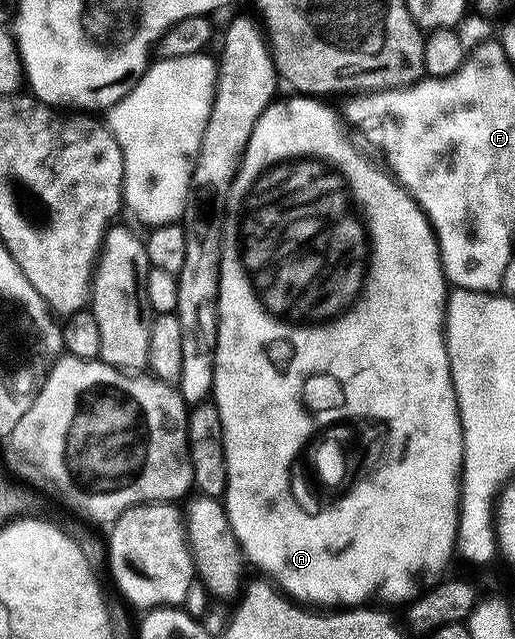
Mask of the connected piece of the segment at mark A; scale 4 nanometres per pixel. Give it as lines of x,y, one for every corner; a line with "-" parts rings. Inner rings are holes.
293,97
270,103
269,108
259,117
255,129
251,133
251,141
247,141
245,156
241,158
241,167
237,170
236,182
253,183
249,196
245,199
245,212
241,215
241,232
224,240
221,245
221,276
217,290
217,348
215,349
215,373
213,374
212,402
217,404
219,417
223,425
223,449
227,461
227,485
223,502
225,512
231,521
231,529
241,546
241,553
250,564
253,563
262,571
266,580
272,581
288,598
301,605
316,605
321,609
352,609
370,602
376,591
385,590
385,599
389,603
408,604
416,599
430,585
436,584
445,574
445,566
449,558
454,558
457,545
457,518
461,515
461,466
463,466
463,429
457,408
455,389
451,381
449,358
445,348
445,304
447,302
447,280
441,267
441,250
437,247
437,236
421,207
409,196
409,192
394,181
384,170
376,171
373,167
361,167
359,160
353,156
353,147
345,140
345,131
338,112
321,103
315,97
-
293,475
309,475
305,484
297,483
293,487
-
301,503
325,503
312,511

